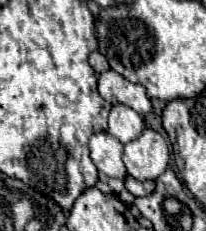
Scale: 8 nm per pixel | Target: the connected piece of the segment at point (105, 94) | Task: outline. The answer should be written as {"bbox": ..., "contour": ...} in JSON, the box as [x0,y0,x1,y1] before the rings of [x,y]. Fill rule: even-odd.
{"bbox":[99,69,151,115],"contour":[[[113,69],[103,71],[99,75],[99,95],[111,105],[123,103],[135,109],[139,115],[151,113],[151,99],[147,97],[143,85],[127,81],[123,75],[119,75]]]}

